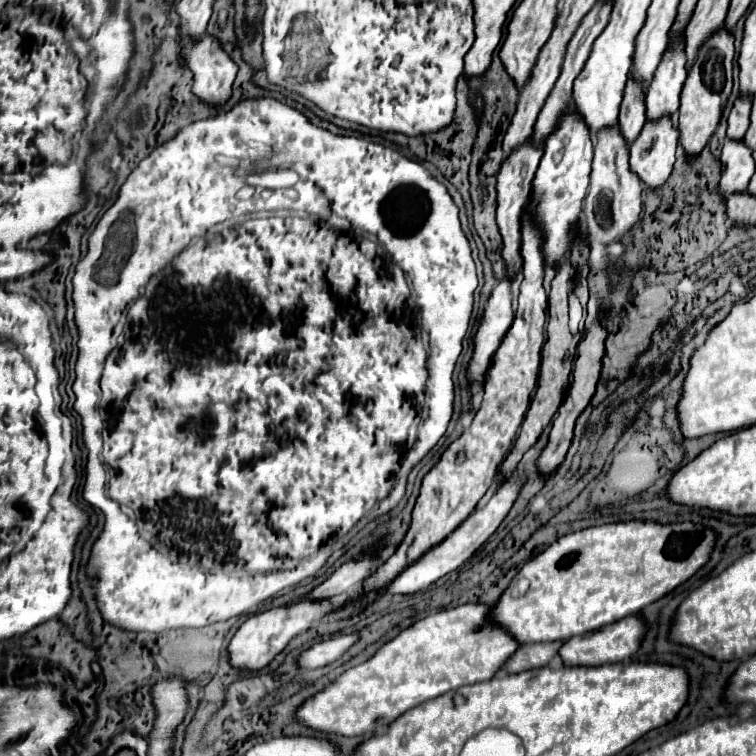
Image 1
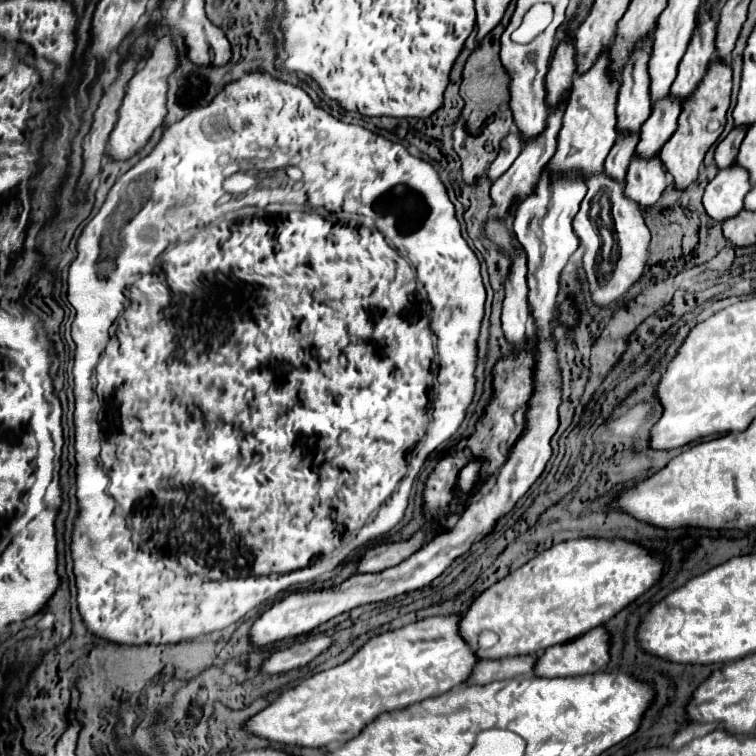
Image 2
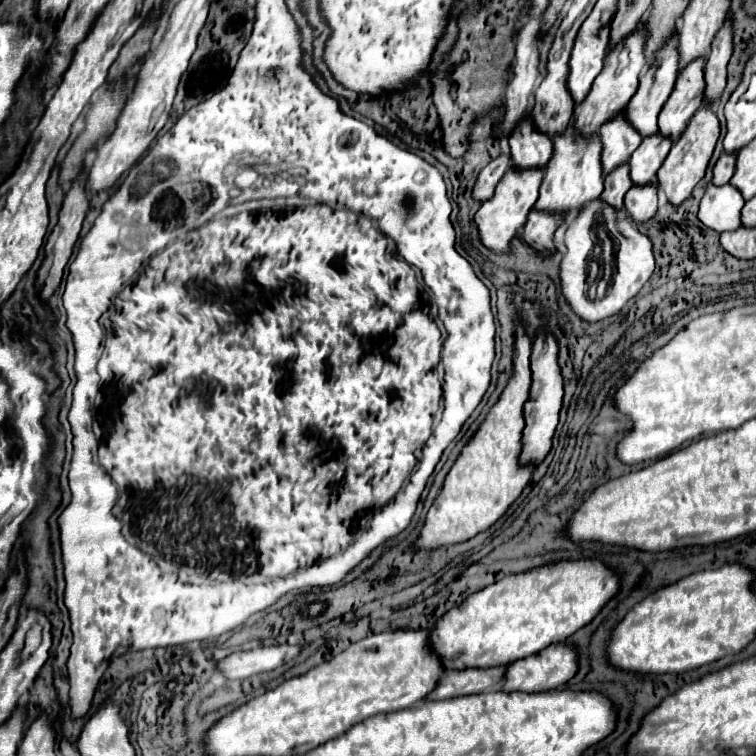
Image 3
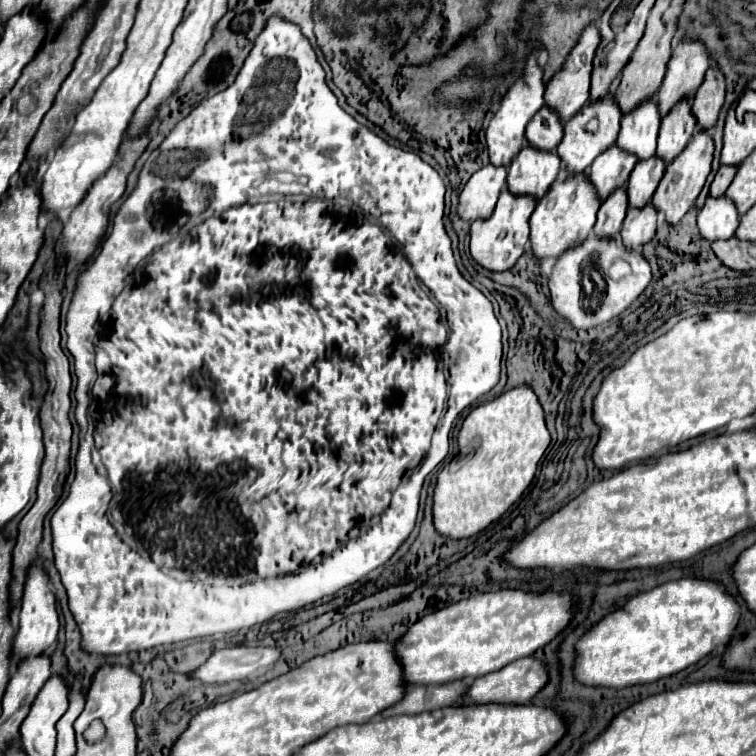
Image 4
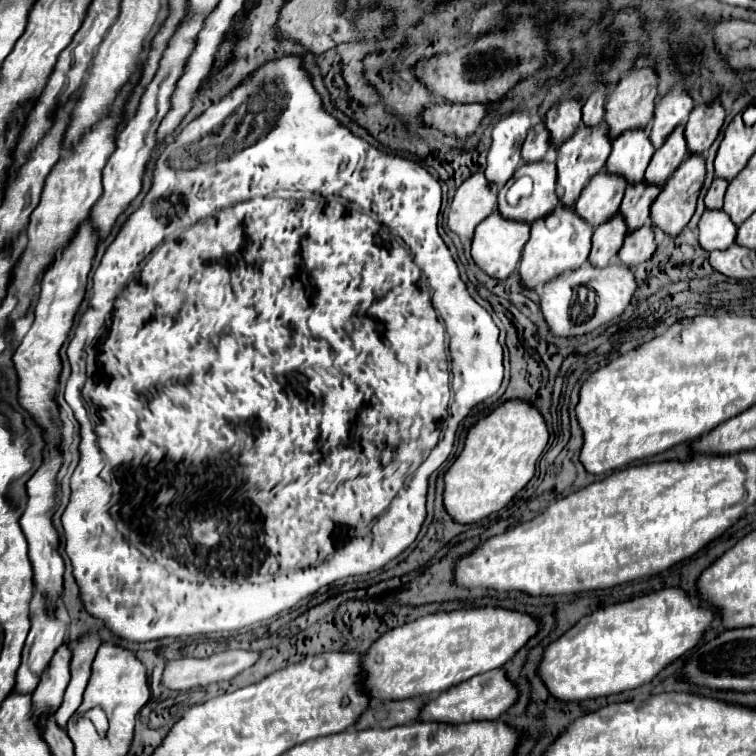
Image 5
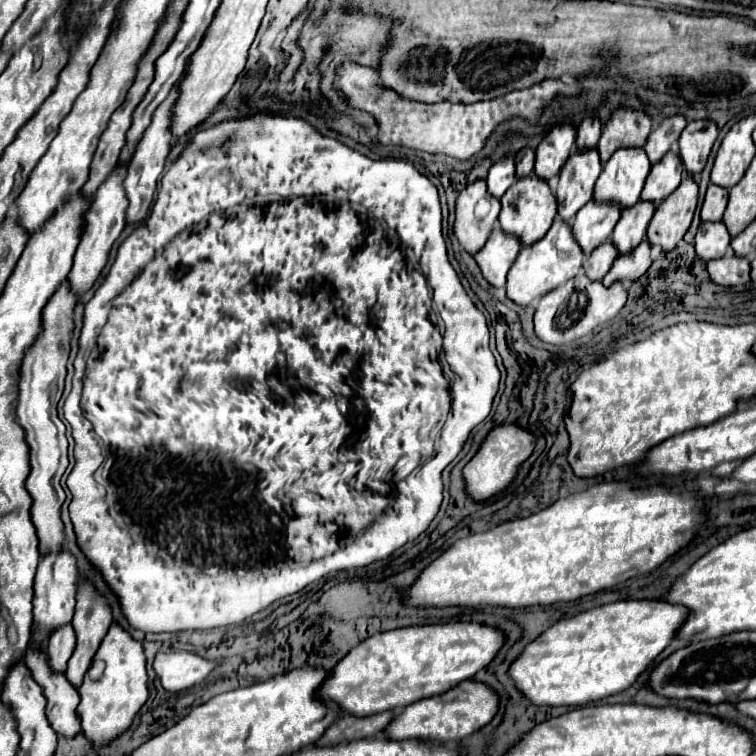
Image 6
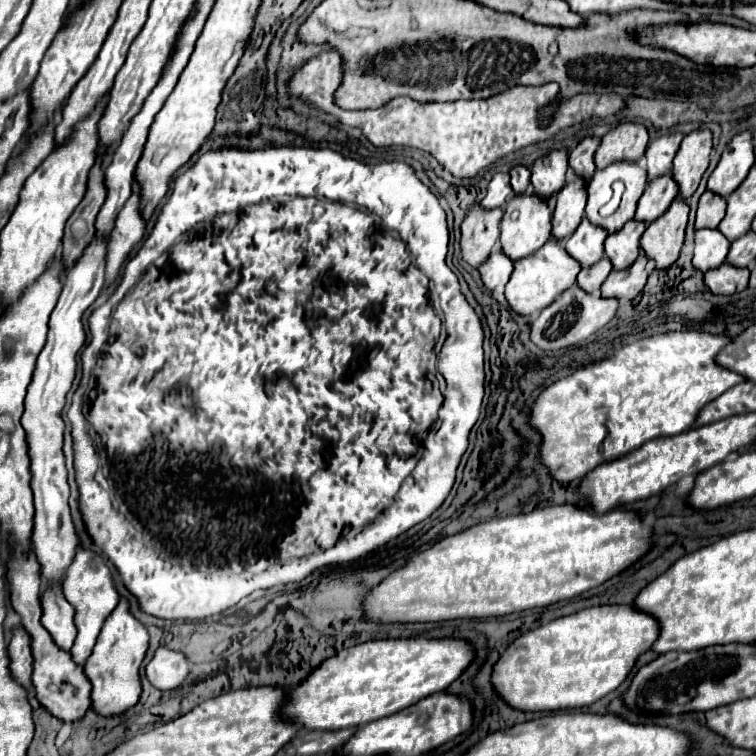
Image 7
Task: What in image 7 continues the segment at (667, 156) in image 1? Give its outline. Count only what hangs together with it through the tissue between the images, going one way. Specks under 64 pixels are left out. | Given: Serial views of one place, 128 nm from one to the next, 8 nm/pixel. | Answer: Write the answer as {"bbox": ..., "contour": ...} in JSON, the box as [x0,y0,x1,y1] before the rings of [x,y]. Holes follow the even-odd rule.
{"bbox":[602,250,648,298],"contour":[[[640,250],[640,256],[636,258],[636,264],[632,264],[632,268],[626,268],[624,272],[616,272],[612,270],[608,280],[602,284],[602,296],[610,296],[610,298],[634,298],[640,294],[640,290],[646,284],[646,262],[648,258],[644,256],[644,252]]]}

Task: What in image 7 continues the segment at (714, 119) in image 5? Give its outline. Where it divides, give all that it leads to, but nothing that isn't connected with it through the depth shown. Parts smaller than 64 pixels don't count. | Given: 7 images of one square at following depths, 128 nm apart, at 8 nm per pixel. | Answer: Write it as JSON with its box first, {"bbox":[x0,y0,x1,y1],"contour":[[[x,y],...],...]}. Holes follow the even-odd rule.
{"bbox":[674,130,712,200],"contour":[[[694,130],[684,136],[680,150],[674,158],[674,180],[680,186],[680,198],[688,200],[700,184],[704,170],[708,168],[712,152],[712,132]]]}

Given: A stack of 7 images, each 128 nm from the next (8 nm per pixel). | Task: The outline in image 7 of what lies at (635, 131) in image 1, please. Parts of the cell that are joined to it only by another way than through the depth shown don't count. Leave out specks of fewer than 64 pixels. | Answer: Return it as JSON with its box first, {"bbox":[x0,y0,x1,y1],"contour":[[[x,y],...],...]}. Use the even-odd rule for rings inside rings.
{"bbox":[578,256,612,292],"contour":[[[604,256],[600,264],[594,264],[592,268],[582,268],[578,274],[578,286],[584,288],[586,292],[598,292],[606,276],[610,274],[612,264],[608,264],[608,258]]]}

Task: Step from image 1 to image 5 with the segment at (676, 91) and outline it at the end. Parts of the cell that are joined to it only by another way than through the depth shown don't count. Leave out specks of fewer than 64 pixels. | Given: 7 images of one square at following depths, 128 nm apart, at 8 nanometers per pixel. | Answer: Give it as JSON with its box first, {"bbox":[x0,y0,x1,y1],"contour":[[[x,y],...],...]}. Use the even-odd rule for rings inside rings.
{"bbox":[620,180,660,232],"contour":[[[644,180],[640,184],[632,184],[632,188],[626,188],[620,212],[626,220],[628,232],[648,224],[650,204],[656,200],[658,194],[660,194],[660,188],[656,188],[654,184],[648,186],[648,184],[644,184]]]}

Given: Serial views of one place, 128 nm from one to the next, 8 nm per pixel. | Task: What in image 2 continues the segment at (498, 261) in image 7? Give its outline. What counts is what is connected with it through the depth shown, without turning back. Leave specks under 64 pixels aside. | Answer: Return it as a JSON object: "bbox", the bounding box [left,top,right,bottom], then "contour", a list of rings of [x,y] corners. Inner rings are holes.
{"bbox":[490,102,566,218],"contour":[[[566,102],[560,104],[560,108],[550,108],[550,112],[548,112],[548,128],[544,128],[544,132],[540,132],[540,136],[536,136],[536,140],[528,140],[528,144],[524,144],[524,150],[516,158],[516,164],[512,164],[512,168],[508,168],[508,172],[504,172],[504,176],[500,176],[494,182],[490,194],[492,194],[494,204],[500,208],[500,212],[498,212],[500,218],[504,218],[506,212],[510,210],[512,198],[518,196],[520,202],[522,202],[534,190],[542,168],[552,158],[552,152],[556,152],[556,134],[560,132],[560,124],[562,124],[562,118],[564,118],[564,108],[566,108]]]}

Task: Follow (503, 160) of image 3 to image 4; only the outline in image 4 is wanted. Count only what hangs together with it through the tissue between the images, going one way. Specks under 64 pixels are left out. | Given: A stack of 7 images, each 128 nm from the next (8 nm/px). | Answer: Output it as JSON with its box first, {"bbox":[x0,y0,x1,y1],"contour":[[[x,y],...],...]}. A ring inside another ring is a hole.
{"bbox":[460,164,508,222],"contour":[[[492,164],[480,168],[460,192],[460,218],[474,222],[490,216],[500,190],[506,186],[506,172],[508,168],[496,168]]]}

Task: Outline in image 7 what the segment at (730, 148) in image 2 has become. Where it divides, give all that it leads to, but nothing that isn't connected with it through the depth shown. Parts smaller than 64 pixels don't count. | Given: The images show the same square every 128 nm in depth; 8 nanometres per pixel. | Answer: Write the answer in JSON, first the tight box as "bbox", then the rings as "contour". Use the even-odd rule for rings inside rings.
{"bbox":[696,190,726,228],"contour":[[[706,190],[700,196],[696,212],[696,228],[716,228],[726,214],[726,198]]]}

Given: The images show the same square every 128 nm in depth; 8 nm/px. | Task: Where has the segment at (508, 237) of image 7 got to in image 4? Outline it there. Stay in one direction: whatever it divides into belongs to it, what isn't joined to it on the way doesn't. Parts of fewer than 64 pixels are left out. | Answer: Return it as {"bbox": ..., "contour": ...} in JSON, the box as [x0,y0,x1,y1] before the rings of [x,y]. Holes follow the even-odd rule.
{"bbox":[508,144,560,198],"contour":[[[528,144],[518,152],[508,170],[508,190],[512,194],[534,194],[542,198],[560,172],[560,156],[536,152]]]}

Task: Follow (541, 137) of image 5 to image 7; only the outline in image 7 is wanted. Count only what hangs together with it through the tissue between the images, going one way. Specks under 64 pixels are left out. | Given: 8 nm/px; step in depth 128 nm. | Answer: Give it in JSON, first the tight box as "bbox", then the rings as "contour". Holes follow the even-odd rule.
{"bbox":[510,166,530,194],"contour":[[[514,166],[510,170],[510,176],[512,176],[512,188],[514,188],[514,194],[522,194],[528,190],[530,186],[530,170],[526,166]]]}

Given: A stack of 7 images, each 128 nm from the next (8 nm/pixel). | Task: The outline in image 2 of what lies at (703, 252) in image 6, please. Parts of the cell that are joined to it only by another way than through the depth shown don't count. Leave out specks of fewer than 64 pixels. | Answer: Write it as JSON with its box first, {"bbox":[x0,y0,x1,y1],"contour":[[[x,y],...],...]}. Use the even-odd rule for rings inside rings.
{"bbox":[704,164,750,222],"contour":[[[734,164],[732,168],[720,168],[716,178],[706,186],[704,208],[708,216],[722,222],[730,216],[736,216],[744,208],[744,196],[750,190],[748,170]]]}

